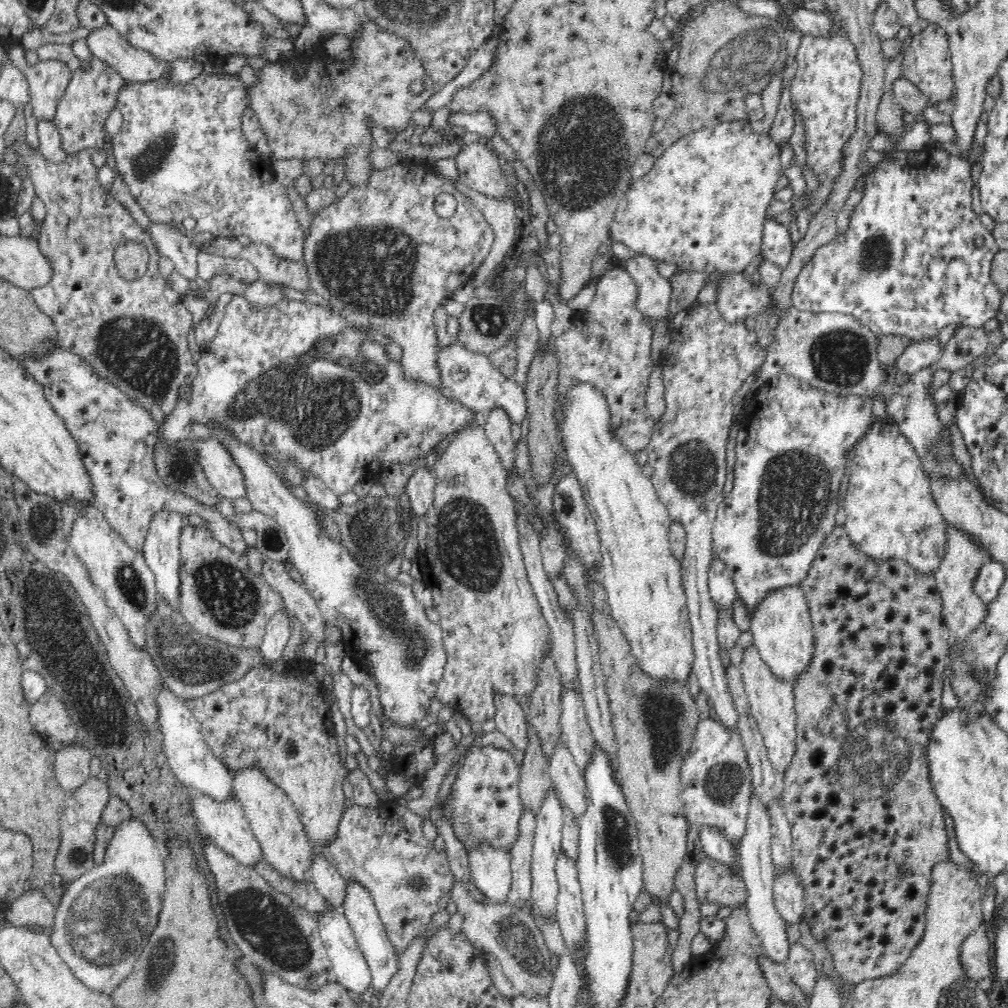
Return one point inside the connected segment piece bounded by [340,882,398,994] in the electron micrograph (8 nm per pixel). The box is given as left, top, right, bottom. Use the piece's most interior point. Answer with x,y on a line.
358,906

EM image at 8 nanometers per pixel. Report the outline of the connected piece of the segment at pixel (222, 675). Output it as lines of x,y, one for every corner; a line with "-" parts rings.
158,596
157,614
147,622
146,629
146,648
145,651
151,656
160,671
161,678
165,686
179,697
198,698
204,696
214,690
218,690
230,682
234,682
242,678
246,672
250,672
254,668
254,662
261,658
259,649
250,649
248,647
236,647
217,641
216,639
201,639
197,636
194,627
186,622
181,613
174,611
168,603
162,601
162,597

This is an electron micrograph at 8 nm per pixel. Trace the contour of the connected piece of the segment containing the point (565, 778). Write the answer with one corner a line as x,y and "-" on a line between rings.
558,738
549,760
549,774
553,787
558,789
563,802
575,816
586,814
586,784
581,769
575,764
565,741

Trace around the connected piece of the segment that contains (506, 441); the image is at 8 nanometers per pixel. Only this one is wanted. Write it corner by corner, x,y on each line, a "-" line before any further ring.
492,408
487,412
488,419
483,428
486,436
496,449
506,474
516,471
515,448
517,442
512,439
512,421
502,408

